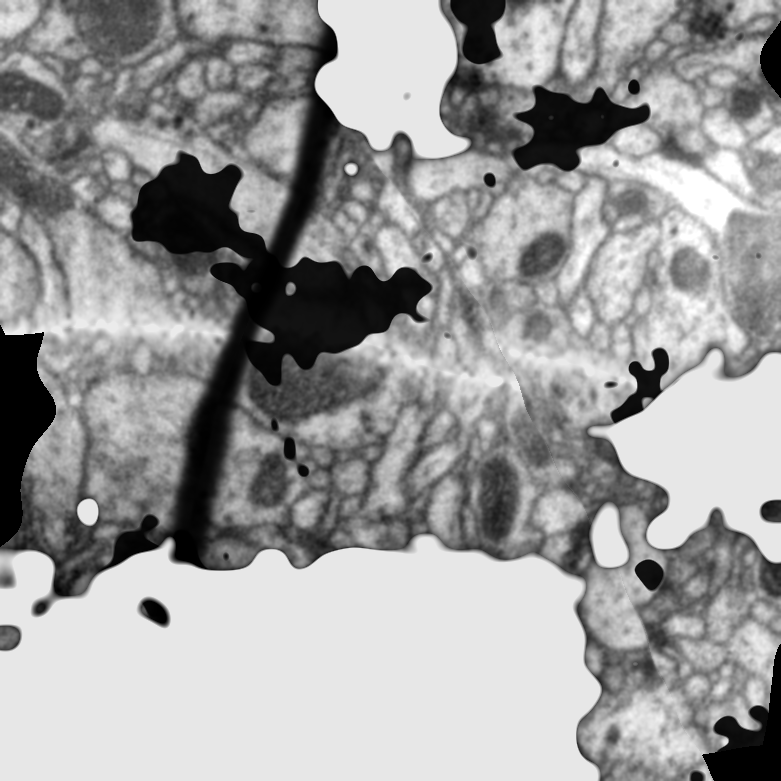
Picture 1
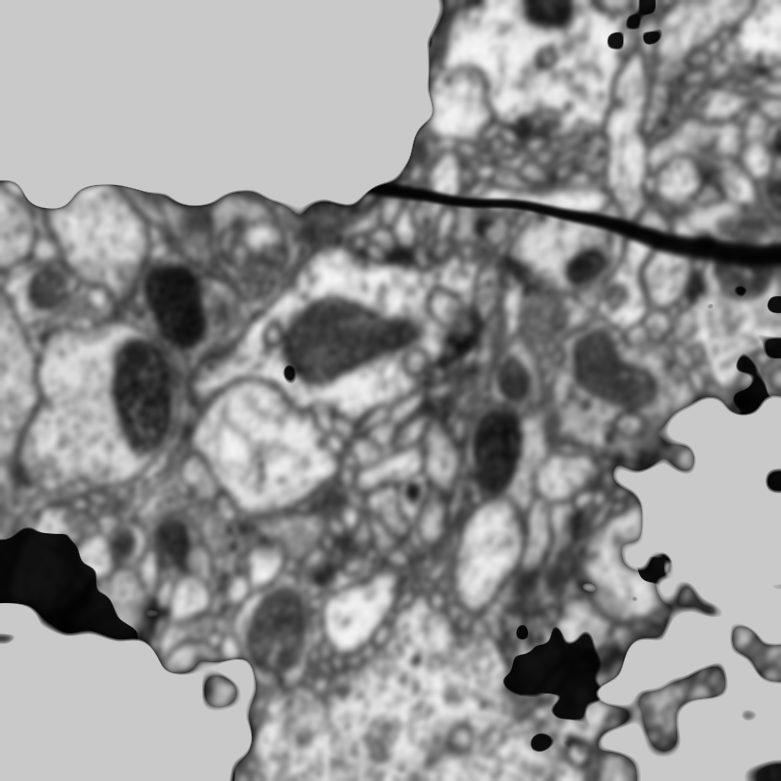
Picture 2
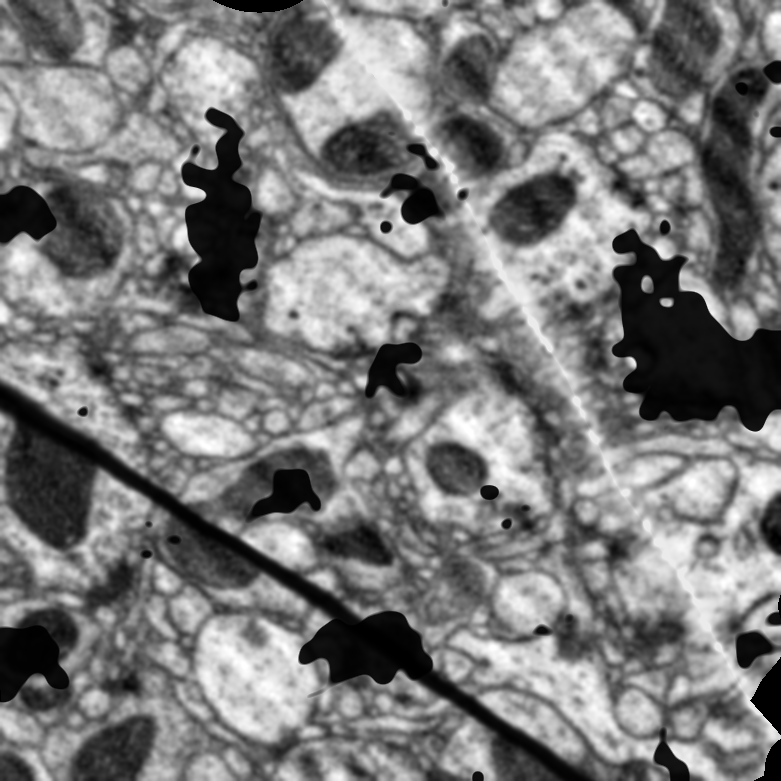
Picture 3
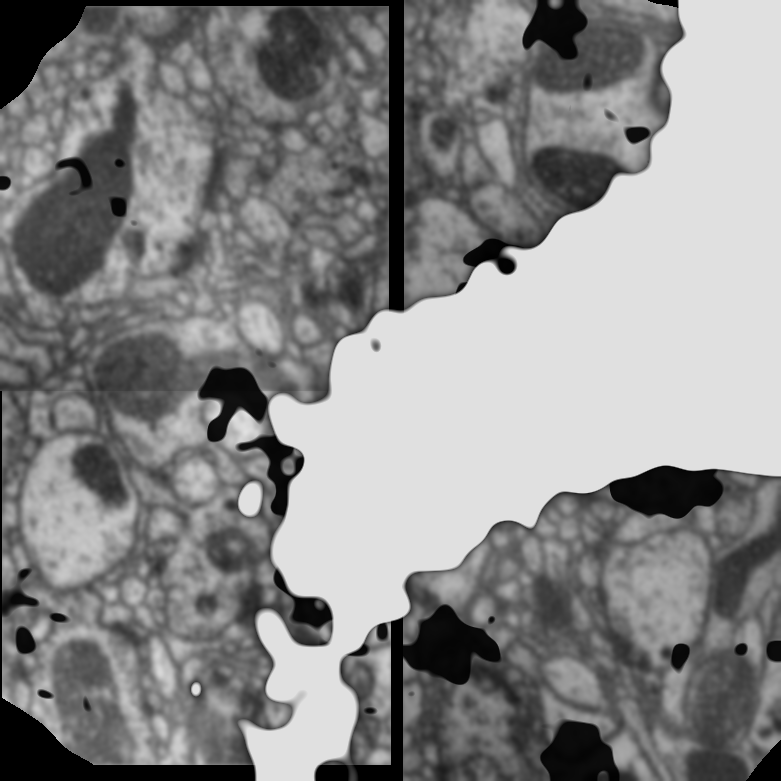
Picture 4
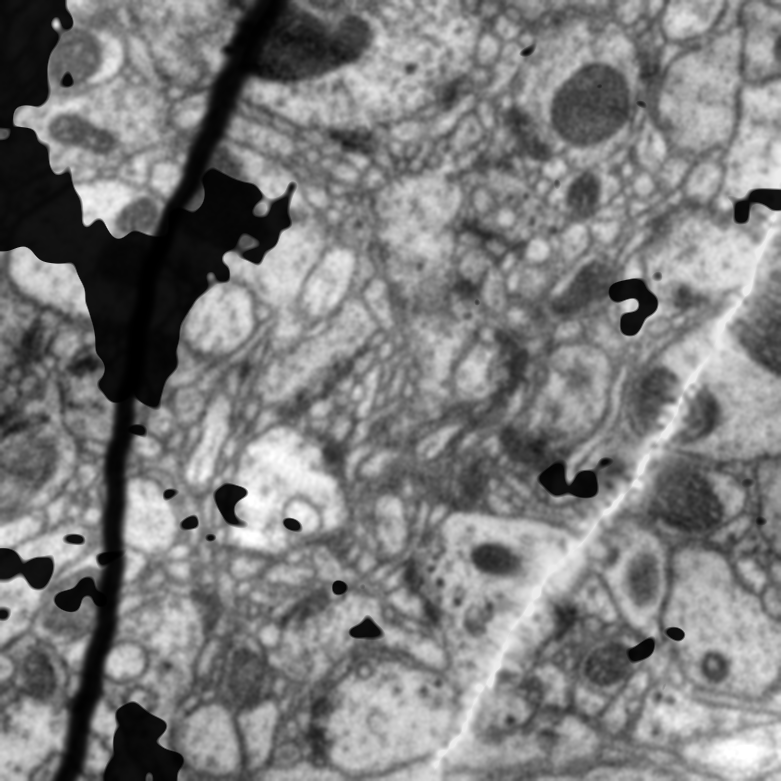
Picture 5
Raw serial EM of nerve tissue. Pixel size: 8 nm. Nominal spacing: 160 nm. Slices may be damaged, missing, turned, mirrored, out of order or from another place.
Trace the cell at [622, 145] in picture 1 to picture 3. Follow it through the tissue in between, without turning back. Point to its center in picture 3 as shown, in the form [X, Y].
[634, 710]

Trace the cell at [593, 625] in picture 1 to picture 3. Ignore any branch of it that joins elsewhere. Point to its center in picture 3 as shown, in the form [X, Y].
[262, 680]

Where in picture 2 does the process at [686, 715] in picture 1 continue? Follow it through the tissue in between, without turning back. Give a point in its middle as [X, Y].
[315, 752]

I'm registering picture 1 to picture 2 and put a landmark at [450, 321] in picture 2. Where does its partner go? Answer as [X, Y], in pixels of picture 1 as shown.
[426, 344]

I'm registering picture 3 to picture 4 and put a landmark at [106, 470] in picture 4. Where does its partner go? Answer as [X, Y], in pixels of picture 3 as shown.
[263, 641]

